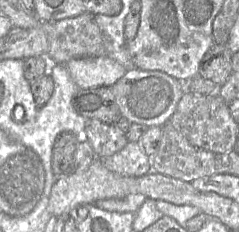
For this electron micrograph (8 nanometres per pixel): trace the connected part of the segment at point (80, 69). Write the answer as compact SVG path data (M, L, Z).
M106 56L75 59L66 64L70 76L80 89L113 87L126 69Z

